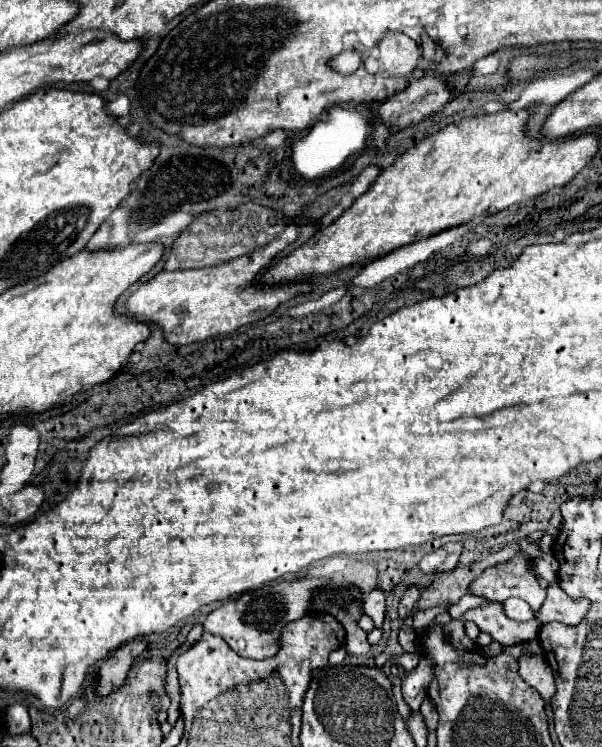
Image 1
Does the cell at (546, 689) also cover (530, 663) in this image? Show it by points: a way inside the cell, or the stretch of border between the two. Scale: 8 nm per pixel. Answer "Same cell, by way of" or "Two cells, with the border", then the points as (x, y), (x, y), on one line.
Same cell, by way of (547, 681)

